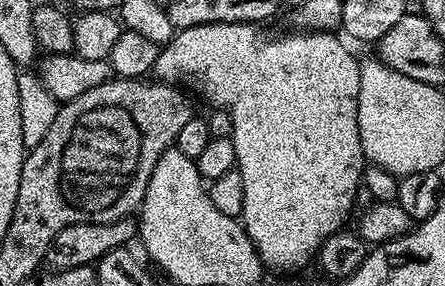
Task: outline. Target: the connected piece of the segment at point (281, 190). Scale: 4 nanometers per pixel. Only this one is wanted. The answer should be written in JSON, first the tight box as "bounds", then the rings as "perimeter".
{"bounds":[154,23,365,269],"perimeter":[[[213,23],[201,27],[189,27],[178,30],[175,38],[166,46],[160,48],[155,67],[154,76],[166,83],[166,85],[183,86],[192,85],[211,107],[226,107],[233,119],[231,128],[231,142],[235,148],[235,159],[243,186],[245,187],[245,207],[241,224],[243,230],[249,235],[249,239],[259,252],[259,258],[264,266],[271,269],[299,269],[302,265],[312,264],[313,258],[318,254],[320,247],[325,243],[329,235],[340,232],[355,205],[355,196],[361,193],[361,182],[365,168],[365,158],[359,128],[357,127],[357,107],[359,106],[359,67],[360,62],[335,38],[331,31],[291,31],[284,37],[275,37],[272,41],[263,41],[258,33],[258,28],[251,25],[229,25],[225,23]]]}

